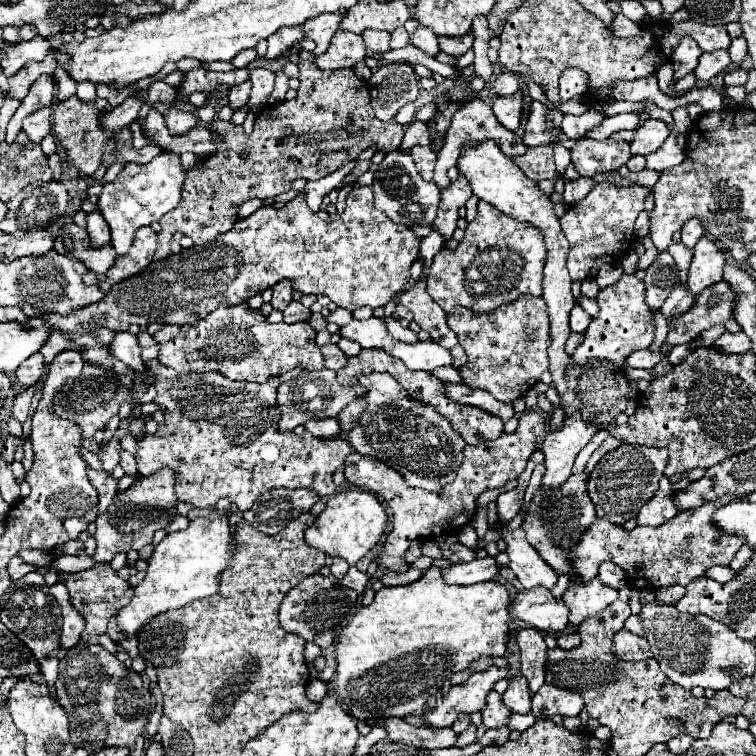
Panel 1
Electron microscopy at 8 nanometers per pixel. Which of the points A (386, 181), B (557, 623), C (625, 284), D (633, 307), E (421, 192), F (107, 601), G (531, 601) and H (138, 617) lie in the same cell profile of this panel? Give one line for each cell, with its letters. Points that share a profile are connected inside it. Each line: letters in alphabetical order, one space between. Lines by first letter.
A E
B G
C D
F
H

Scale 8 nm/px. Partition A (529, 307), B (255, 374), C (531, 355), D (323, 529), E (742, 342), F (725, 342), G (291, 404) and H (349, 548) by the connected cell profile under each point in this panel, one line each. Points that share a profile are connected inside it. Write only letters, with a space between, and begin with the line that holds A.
A C
B
D H
E F
G

